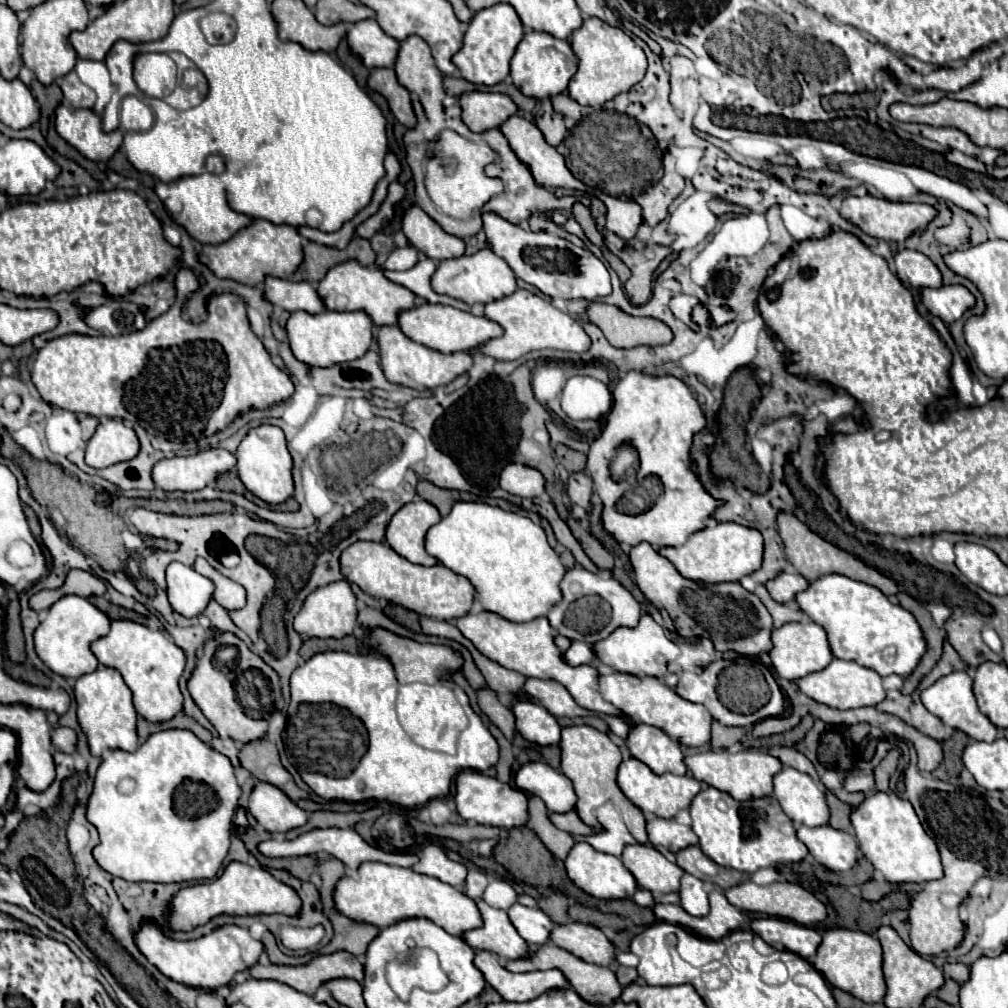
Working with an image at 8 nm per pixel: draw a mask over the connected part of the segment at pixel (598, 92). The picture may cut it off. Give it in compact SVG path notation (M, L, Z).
M588 17L584 25L572 33L570 45L578 57L578 71L570 79L570 97L580 105L606 103L634 87L646 73L644 51L622 29L610 27L598 17Z

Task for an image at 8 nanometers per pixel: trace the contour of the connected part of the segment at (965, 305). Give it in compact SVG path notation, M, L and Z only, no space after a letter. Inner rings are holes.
M944 285L938 289L922 289L922 301L930 313L938 315L944 323L960 319L976 305L974 295L964 285Z

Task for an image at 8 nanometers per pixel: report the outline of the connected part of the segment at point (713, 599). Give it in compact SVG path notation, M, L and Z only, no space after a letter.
M640 543L632 547L630 561L636 573L636 585L644 597L656 607L666 609L674 621L678 635L682 637L704 637L714 643L714 649L734 651L738 655L756 657L760 653L770 653L772 649L772 629L774 619L762 601L746 591L740 583L698 583L682 577L676 567L662 557L650 543Z

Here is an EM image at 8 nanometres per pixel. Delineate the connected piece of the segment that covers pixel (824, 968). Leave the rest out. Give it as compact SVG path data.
M832 928L822 933L822 945L818 947L814 967L828 979L832 987L838 987L866 1003L882 1001L886 983L882 975L882 949L878 939L862 931Z

